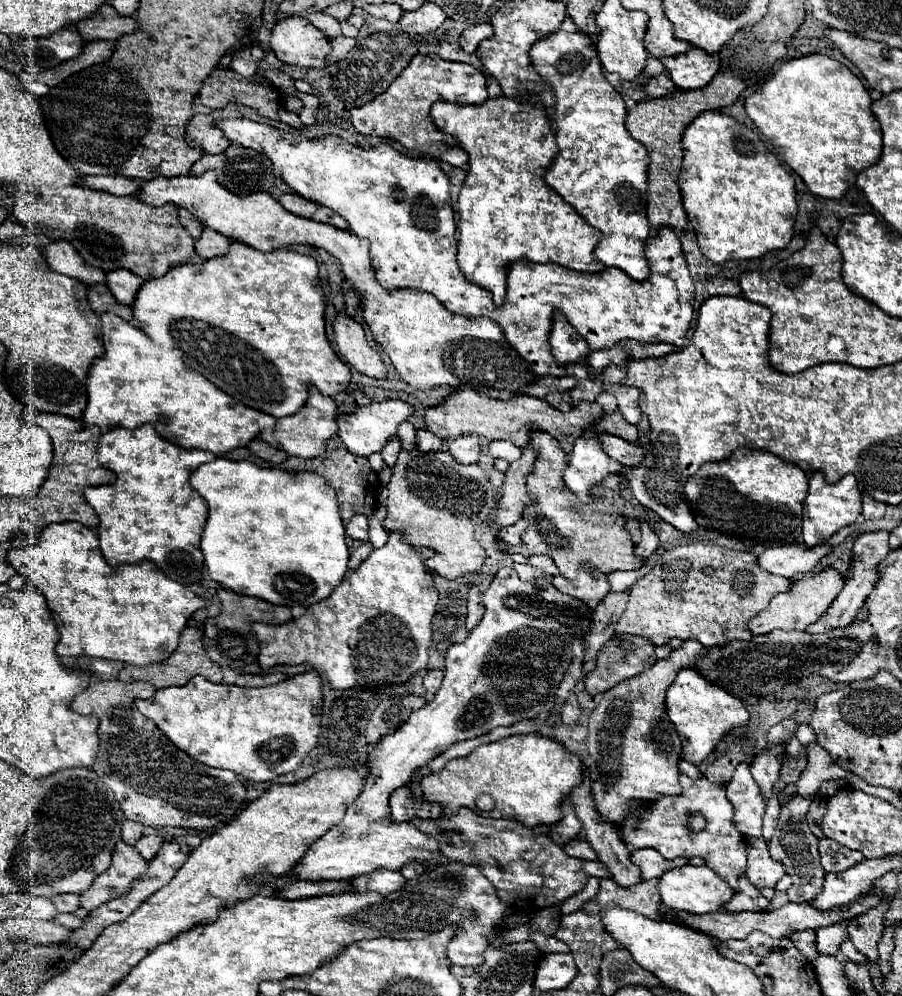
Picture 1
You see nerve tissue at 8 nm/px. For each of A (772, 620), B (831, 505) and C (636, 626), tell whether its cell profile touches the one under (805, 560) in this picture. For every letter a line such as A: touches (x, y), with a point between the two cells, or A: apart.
A: touches (806, 575)
B: touches (817, 544)
C: touches (770, 571)

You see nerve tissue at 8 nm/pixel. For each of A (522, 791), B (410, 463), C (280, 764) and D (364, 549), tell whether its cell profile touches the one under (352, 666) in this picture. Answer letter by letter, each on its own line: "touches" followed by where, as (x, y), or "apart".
A: apart
B: touches (417, 546)
C: touches (320, 672)
D: touches (362, 561)

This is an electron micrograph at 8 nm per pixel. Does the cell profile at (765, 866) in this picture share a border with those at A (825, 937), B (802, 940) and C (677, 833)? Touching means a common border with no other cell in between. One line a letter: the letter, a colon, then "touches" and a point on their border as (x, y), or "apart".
A: apart
B: apart
C: touches (746, 857)

